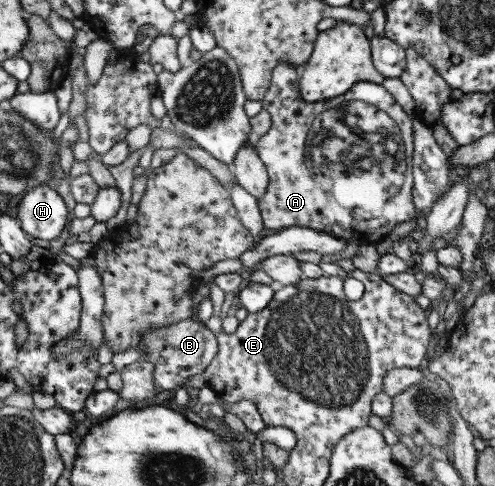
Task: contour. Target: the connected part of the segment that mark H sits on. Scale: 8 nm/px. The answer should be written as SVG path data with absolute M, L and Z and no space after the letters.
M42 184L21 196L16 219L20 228L38 240L54 240L60 236L66 222L66 204L55 190Z

